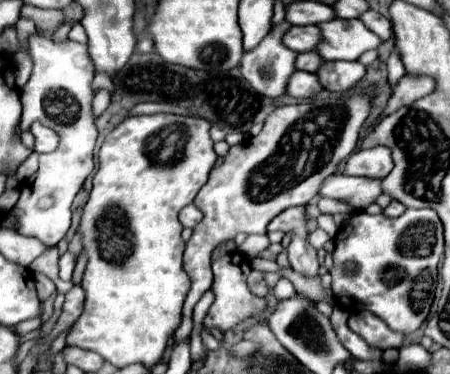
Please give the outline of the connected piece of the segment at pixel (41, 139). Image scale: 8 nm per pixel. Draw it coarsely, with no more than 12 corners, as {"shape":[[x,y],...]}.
{"shape":[[35,121],[29,131],[35,137],[33,151],[49,153],[55,149],[57,137]]}

